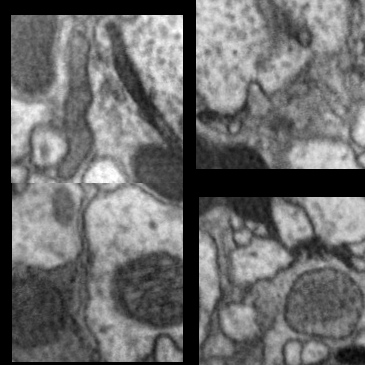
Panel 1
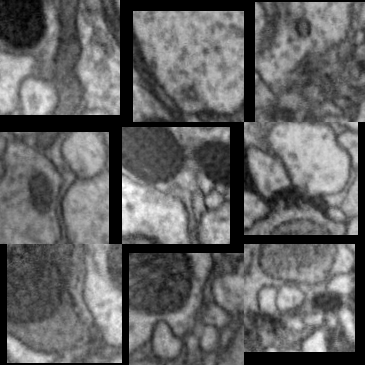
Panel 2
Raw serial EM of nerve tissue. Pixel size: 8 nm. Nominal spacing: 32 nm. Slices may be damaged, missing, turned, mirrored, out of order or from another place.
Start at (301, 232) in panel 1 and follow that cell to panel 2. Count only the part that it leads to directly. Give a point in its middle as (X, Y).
(268, 174)

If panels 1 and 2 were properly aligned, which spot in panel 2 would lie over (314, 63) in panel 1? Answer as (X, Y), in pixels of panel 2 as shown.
(314, 53)

